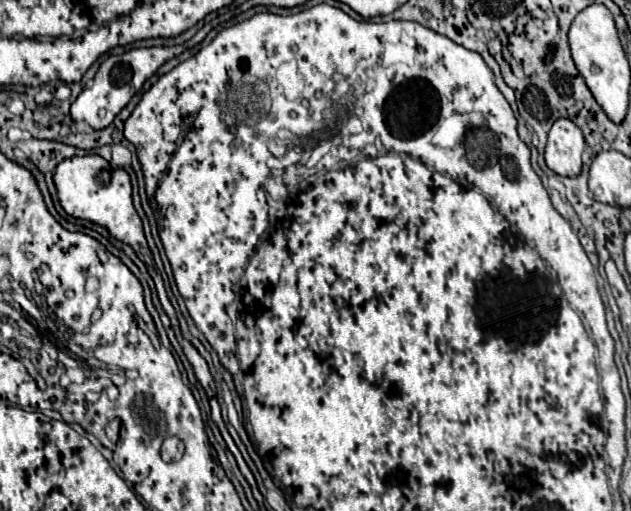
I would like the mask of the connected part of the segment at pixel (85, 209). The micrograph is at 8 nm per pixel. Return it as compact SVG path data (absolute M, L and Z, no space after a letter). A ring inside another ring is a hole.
M88 154L88 156L72 156L68 160L62 160L56 166L54 172L54 186L58 192L60 206L66 210L66 214L82 220L90 220L94 224L100 224L110 230L114 238L118 238L124 244L130 244L140 260L154 262L152 254L148 250L144 230L142 230L142 220L132 204L132 184L130 176L122 168L112 168L110 162L106 162L98 154Z

